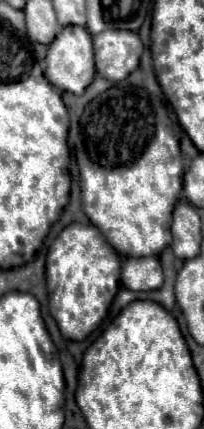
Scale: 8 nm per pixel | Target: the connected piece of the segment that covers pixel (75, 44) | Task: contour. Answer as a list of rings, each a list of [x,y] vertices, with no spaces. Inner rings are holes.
[[[75,26],[63,28],[61,34],[51,42],[45,62],[47,62],[45,76],[55,88],[59,88],[61,92],[71,92],[75,95],[83,94],[95,76],[93,42],[91,42],[91,34],[87,32],[87,28],[75,28]]]

